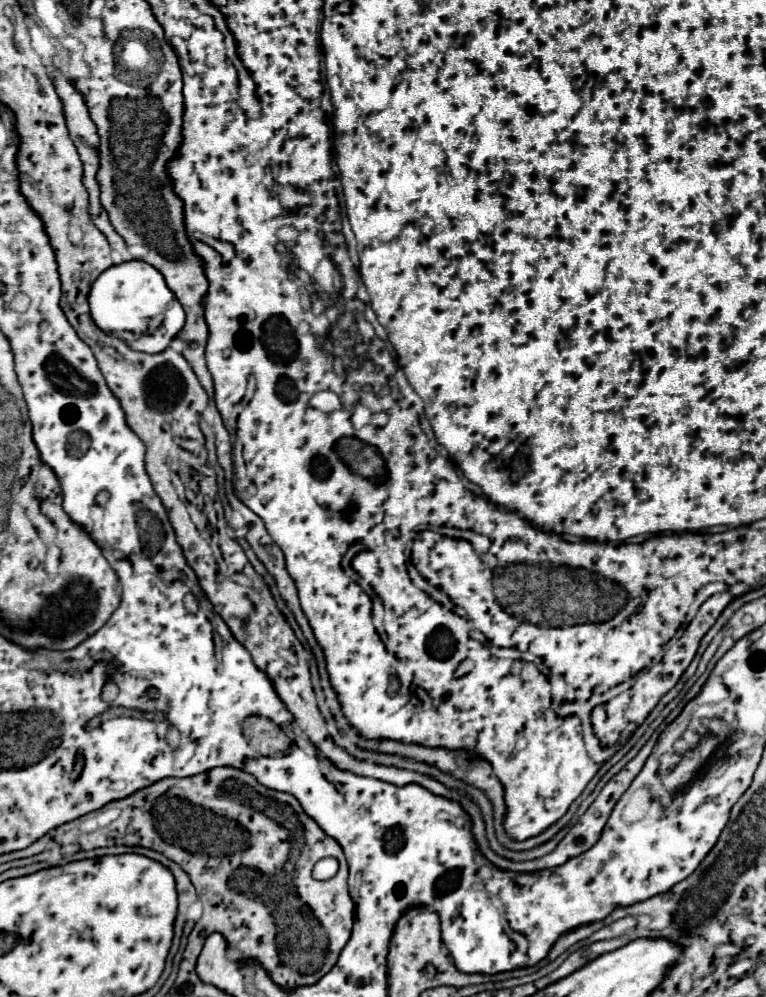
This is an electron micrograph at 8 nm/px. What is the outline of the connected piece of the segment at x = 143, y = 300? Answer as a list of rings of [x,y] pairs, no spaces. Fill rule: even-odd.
[[[141,260],[123,262],[101,272],[91,286],[89,306],[91,318],[103,332],[117,336],[131,348],[147,354],[165,350],[185,324],[185,312],[175,294],[167,288],[163,276],[151,264]]]

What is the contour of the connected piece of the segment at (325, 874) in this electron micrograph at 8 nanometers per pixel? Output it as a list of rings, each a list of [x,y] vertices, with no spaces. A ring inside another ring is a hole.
[[[323,858],[323,860],[319,860],[315,864],[313,878],[315,880],[329,880],[329,878],[333,878],[337,874],[337,868],[339,868],[339,864],[337,864],[335,858]]]

